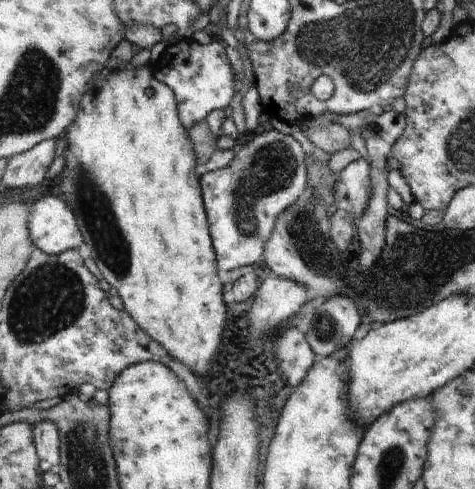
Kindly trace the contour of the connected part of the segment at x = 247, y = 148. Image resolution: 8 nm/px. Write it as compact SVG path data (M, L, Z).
M269 126L242 145L228 166L201 176L202 198L210 224L216 262L222 270L252 266L263 258L264 246L274 232L278 216L305 194L307 156L292 135Z

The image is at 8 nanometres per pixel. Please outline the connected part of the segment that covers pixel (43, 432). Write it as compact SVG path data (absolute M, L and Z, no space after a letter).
M36 422L33 424L34 444L40 460L40 467L43 472L49 472L59 463L59 442L58 428L54 422Z

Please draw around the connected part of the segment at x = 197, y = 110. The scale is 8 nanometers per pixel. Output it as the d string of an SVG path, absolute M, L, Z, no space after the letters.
M179 39L168 44L161 61L152 67L154 78L169 86L176 96L178 116L186 130L200 124L212 110L224 110L234 98L234 72L220 42L213 39L203 45L190 39Z

